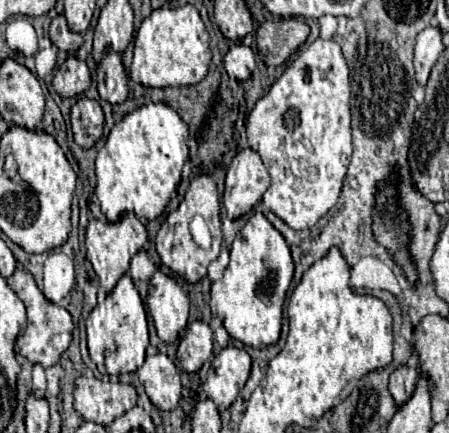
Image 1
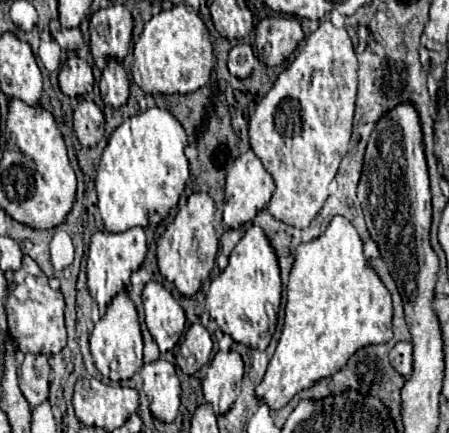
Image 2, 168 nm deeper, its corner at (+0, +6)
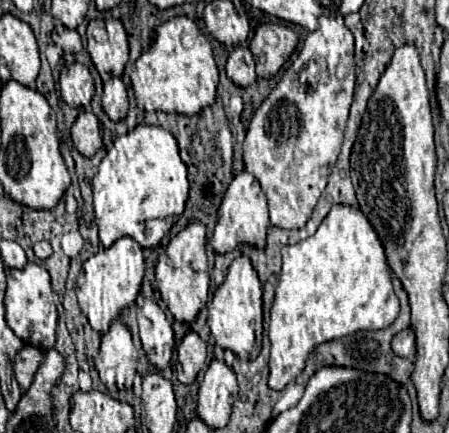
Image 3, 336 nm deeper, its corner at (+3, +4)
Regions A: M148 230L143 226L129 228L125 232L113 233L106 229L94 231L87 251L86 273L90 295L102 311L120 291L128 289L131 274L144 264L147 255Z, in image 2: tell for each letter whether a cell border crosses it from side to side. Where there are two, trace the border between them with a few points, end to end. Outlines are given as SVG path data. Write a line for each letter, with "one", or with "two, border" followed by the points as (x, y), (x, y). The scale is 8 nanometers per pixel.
A: one

